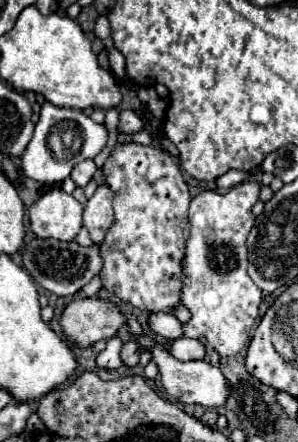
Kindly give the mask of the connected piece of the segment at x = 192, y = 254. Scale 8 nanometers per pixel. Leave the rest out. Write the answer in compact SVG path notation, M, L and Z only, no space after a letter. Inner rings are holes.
M246 180L236 184L226 194L204 190L190 202L190 238L186 242L186 256L182 262L182 290L180 304L190 310L190 320L182 324L184 336L200 338L212 346L220 356L236 356L258 316L262 302L260 288L246 272L248 250L246 238L254 224L252 206L258 202L260 184ZM246 184L246 186L242 186Z

